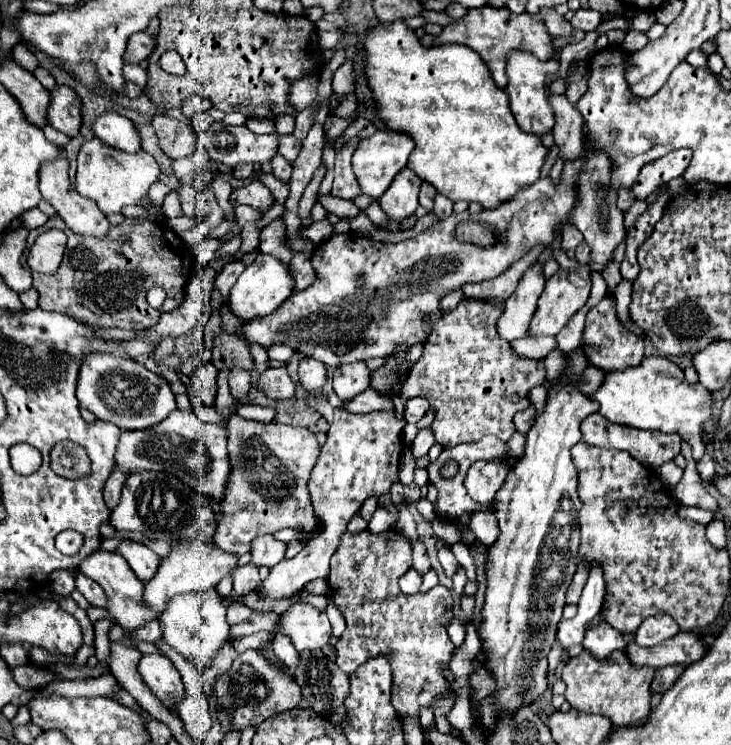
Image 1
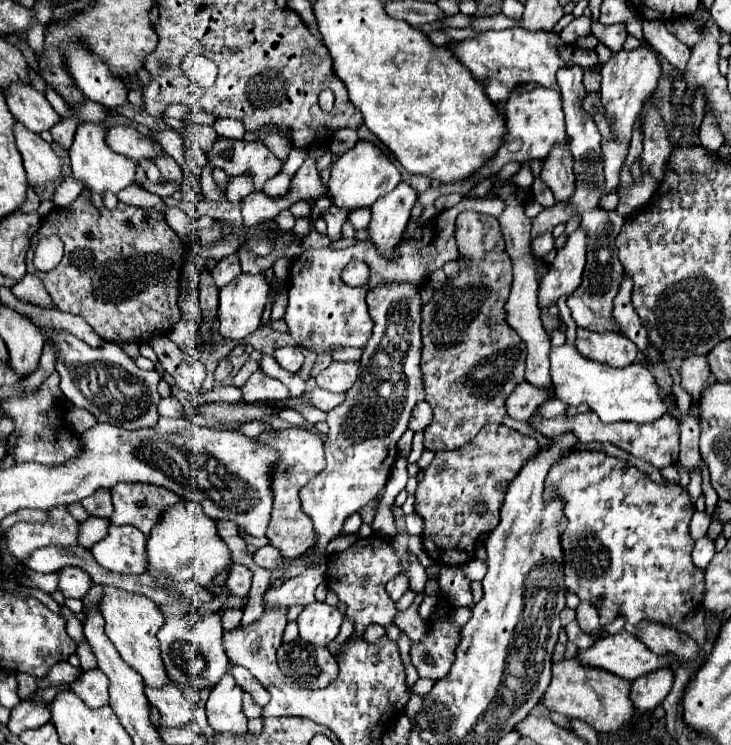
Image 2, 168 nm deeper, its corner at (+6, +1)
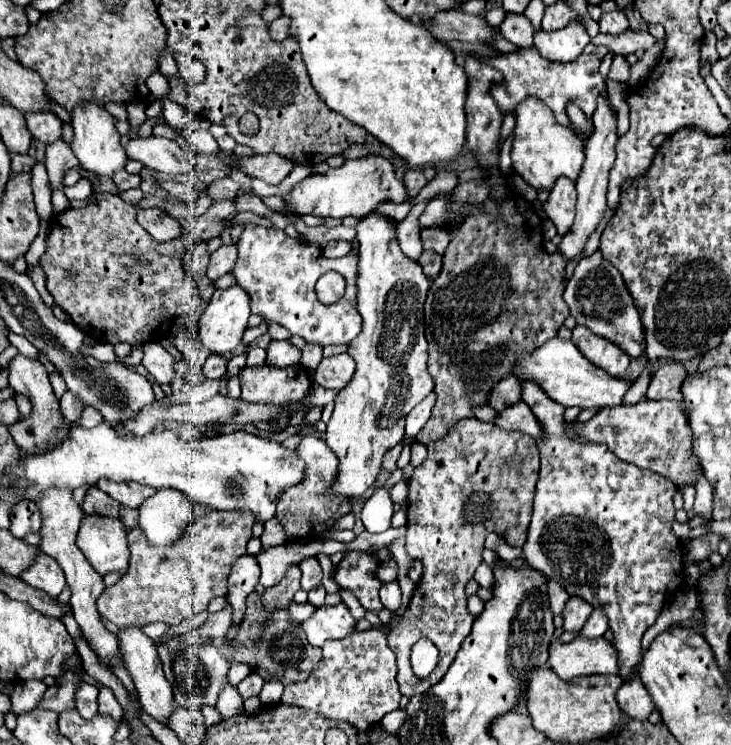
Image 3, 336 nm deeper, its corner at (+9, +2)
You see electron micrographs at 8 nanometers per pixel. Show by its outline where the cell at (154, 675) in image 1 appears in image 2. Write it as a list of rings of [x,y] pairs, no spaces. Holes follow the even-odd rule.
[[[167,684],[163,688],[147,686],[145,690],[151,706],[155,706],[161,712],[163,726],[173,728],[173,726],[183,726],[187,722],[193,722],[195,706],[187,702],[183,692],[175,684]]]

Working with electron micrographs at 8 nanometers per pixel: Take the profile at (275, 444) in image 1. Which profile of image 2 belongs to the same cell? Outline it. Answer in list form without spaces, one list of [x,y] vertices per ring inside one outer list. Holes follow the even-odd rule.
[[[287,428],[281,432],[263,432],[257,436],[257,442],[269,448],[275,448],[279,452],[279,460],[275,462],[275,470],[271,476],[271,494],[273,494],[273,512],[271,512],[271,520],[267,526],[267,538],[271,540],[271,544],[275,548],[281,550],[281,554],[289,560],[297,558],[299,554],[303,554],[303,550],[307,550],[307,546],[311,546],[313,542],[313,526],[311,526],[311,518],[307,518],[307,514],[303,514],[301,510],[301,500],[299,500],[299,488],[305,486],[309,482],[309,478],[313,478],[319,470],[323,470],[325,466],[325,454],[323,454],[323,442],[321,438],[311,432],[311,430],[303,430],[303,428]]]

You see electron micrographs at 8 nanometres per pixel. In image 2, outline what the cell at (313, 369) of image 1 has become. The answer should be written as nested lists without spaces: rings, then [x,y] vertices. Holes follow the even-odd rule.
[[[285,346],[275,350],[275,360],[289,372],[297,372],[303,366],[303,354],[299,346]]]

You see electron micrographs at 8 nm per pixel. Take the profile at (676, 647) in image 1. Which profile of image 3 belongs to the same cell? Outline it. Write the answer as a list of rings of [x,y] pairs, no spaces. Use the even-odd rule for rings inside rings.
[[[576,637],[570,643],[562,643],[560,639],[550,643],[550,669],[564,681],[572,681],[580,675],[594,675],[594,673],[618,673],[616,651],[612,643],[604,637],[600,639],[586,639]]]

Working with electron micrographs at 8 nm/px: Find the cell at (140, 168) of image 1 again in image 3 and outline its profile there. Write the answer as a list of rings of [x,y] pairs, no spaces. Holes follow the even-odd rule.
[[[80,101],[78,105],[74,105],[72,127],[74,127],[72,151],[74,151],[80,167],[84,167],[86,171],[90,171],[94,175],[106,175],[106,177],[112,177],[114,171],[126,167],[128,157],[126,157],[124,147],[120,143],[122,137],[116,131],[114,117],[102,105],[92,103],[92,101]]]

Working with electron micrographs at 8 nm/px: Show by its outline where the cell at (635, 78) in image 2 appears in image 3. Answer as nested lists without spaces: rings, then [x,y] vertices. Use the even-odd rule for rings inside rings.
[[[600,97],[596,113],[592,117],[592,123],[594,123],[594,133],[584,143],[584,155],[586,157],[584,157],[582,173],[580,173],[580,177],[576,181],[576,191],[578,191],[576,219],[574,219],[574,225],[572,225],[570,233],[566,237],[562,237],[562,243],[560,243],[560,253],[568,261],[572,261],[578,255],[582,255],[586,239],[590,237],[590,233],[596,229],[596,225],[600,223],[600,219],[604,215],[608,175],[610,175],[610,169],[612,169],[612,161],[616,159],[616,149],[614,149],[614,145],[618,141],[618,135],[616,135],[616,113],[610,109],[610,101],[608,99]]]

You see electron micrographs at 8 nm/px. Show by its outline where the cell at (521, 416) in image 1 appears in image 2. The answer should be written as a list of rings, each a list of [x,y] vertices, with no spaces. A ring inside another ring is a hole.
[[[521,382],[507,398],[507,414],[513,420],[527,422],[545,400],[553,400],[553,398],[555,398],[553,388],[547,390],[547,388],[533,386],[529,382]]]

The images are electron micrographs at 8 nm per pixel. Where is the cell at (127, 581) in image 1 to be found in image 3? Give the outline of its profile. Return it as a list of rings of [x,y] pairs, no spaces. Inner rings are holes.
[[[140,627],[122,629],[118,633],[118,641],[120,641],[120,649],[124,651],[124,665],[126,665],[128,673],[132,675],[134,687],[138,691],[138,701],[142,705],[142,711],[164,725],[168,721],[168,717],[172,715],[176,703],[174,703],[174,695],[172,695],[172,685],[166,681],[166,677],[160,669],[160,659],[158,659],[154,641],[150,637],[146,637]]]

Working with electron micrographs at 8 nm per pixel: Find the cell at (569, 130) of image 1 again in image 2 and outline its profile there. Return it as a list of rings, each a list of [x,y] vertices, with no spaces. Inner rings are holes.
[[[569,140],[563,146],[555,146],[549,156],[545,158],[541,180],[553,190],[555,200],[567,200],[573,194],[575,188],[575,176],[573,176],[573,162],[571,162],[571,148]]]

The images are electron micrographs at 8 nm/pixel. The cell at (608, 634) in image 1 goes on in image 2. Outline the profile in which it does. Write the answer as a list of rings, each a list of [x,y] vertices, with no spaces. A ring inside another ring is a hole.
[[[581,602],[577,608],[577,620],[579,626],[585,634],[595,634],[595,636],[603,636],[603,626],[599,624],[599,614],[595,610],[595,606],[591,606],[589,602]]]

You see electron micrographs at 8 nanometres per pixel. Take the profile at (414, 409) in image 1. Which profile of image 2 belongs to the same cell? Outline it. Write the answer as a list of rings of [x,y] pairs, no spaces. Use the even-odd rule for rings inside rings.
[[[417,402],[415,408],[413,408],[413,412],[411,412],[411,418],[409,418],[409,428],[411,428],[413,432],[425,430],[425,428],[429,426],[431,418],[433,418],[431,406],[429,406],[427,402]]]

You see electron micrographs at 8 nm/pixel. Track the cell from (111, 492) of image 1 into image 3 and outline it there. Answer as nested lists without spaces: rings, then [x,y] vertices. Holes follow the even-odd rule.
[[[90,487],[86,491],[82,509],[86,515],[106,515],[106,517],[118,517],[118,507],[120,503],[114,501],[112,497],[108,497],[104,491]]]

